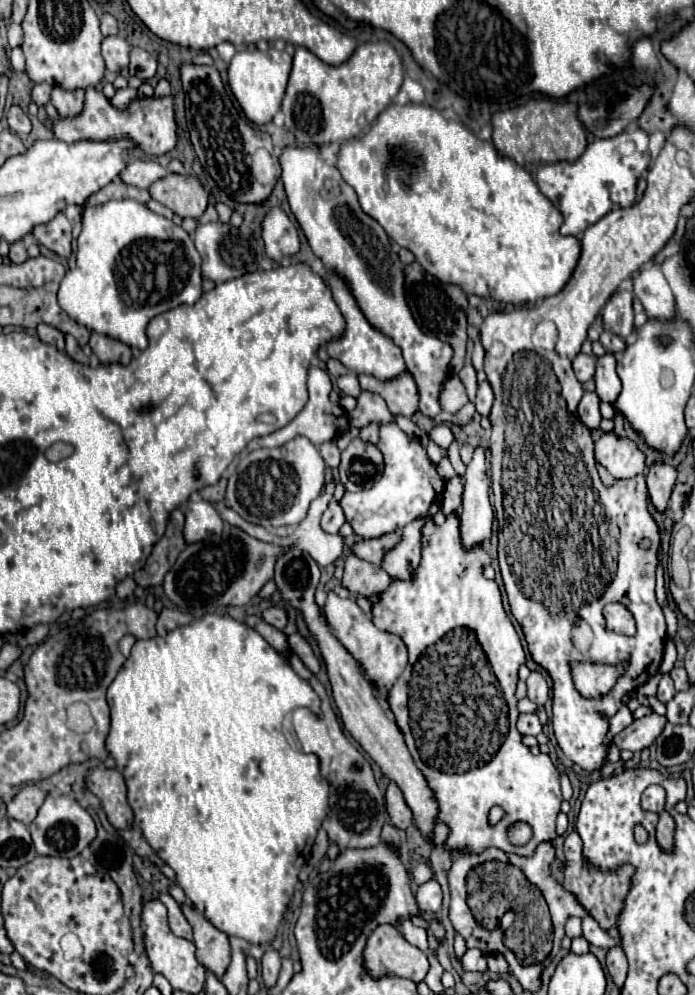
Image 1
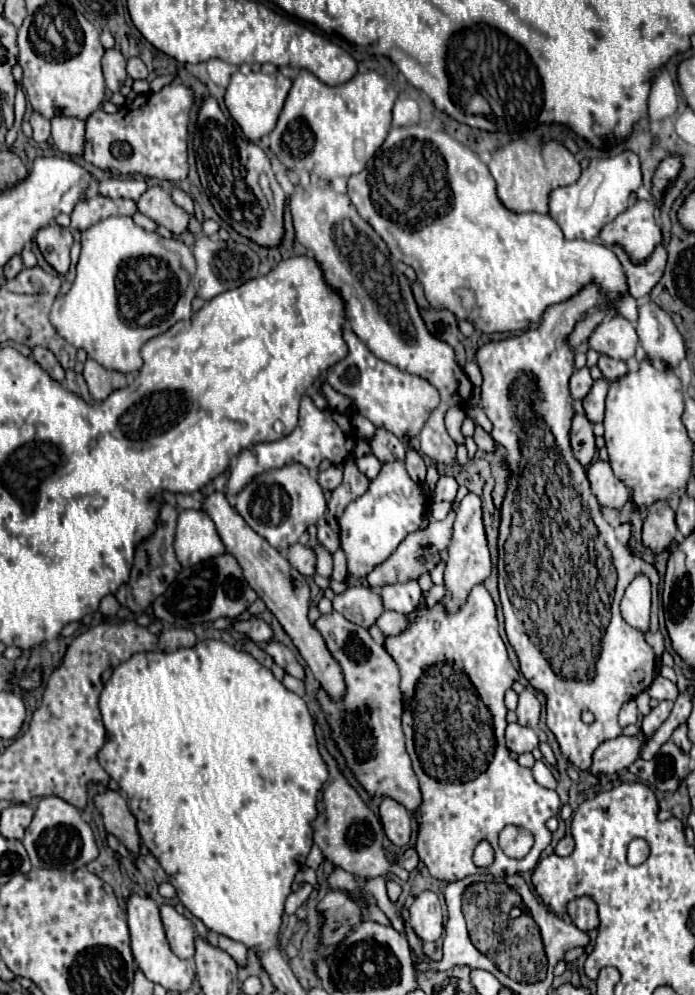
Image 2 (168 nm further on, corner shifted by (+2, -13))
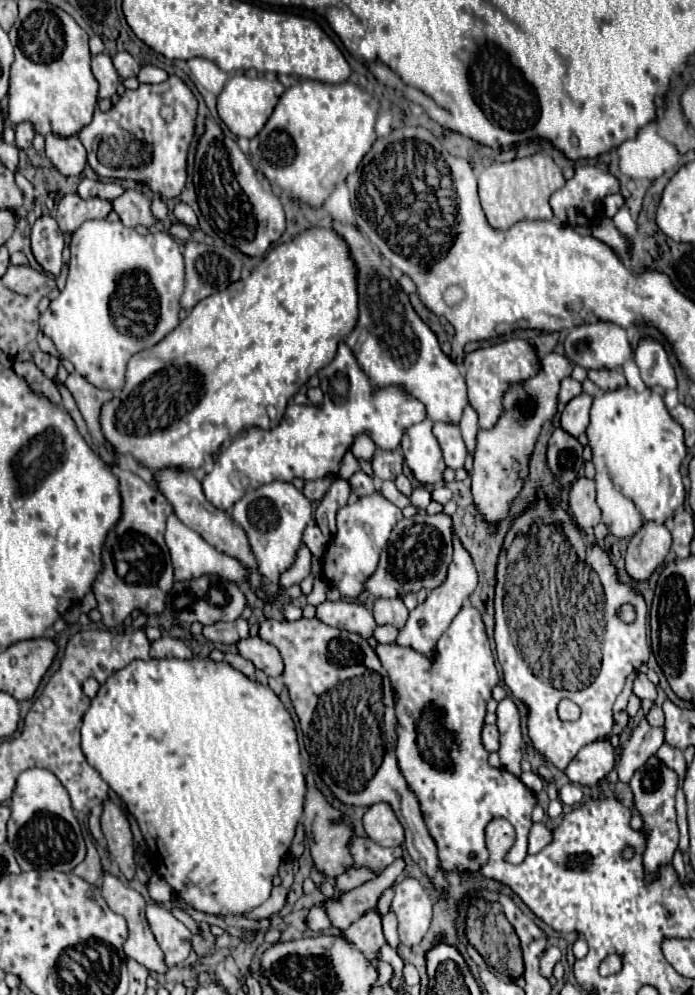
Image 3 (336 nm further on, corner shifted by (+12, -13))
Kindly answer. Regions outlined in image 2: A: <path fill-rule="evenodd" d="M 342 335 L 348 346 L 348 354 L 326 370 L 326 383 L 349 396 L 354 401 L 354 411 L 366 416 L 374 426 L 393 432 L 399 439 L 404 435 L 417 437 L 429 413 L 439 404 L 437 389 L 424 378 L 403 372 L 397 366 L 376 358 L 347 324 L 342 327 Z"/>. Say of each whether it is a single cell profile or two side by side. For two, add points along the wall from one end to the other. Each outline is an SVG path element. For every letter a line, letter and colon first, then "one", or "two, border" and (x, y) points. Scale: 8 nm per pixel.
A: one

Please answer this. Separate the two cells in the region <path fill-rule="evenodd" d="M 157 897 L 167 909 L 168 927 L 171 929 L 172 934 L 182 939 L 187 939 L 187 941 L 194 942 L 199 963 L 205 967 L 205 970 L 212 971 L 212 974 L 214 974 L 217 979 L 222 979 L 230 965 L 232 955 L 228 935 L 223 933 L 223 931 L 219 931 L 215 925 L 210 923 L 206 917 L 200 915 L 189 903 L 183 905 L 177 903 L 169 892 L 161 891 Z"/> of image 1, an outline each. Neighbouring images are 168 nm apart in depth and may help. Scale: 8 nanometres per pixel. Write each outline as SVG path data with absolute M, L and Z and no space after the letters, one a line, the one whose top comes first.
M167 891L158 893L159 901L163 903L168 912L168 927L171 929L172 934L187 941L194 942L193 930L191 925L187 922L187 918L182 913L182 905L177 903Z
M189 903L182 905L182 913L193 930L197 960L205 970L212 971L217 979L222 979L232 955L228 935L219 931Z

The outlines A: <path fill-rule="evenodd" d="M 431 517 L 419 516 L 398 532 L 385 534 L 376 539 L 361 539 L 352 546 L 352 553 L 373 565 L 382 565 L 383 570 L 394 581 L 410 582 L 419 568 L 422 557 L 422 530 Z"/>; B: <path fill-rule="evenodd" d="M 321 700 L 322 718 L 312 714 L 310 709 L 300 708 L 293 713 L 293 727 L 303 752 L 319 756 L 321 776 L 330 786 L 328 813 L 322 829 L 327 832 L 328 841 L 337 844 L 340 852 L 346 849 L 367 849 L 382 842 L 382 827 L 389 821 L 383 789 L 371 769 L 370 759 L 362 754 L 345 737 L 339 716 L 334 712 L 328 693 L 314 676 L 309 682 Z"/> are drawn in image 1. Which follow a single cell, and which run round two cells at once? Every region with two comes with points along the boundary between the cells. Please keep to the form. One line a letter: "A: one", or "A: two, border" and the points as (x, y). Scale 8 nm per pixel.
A: two, border (399, 531), (400, 538), (398, 542), (384, 555), (381, 561), (382, 564)
B: one

